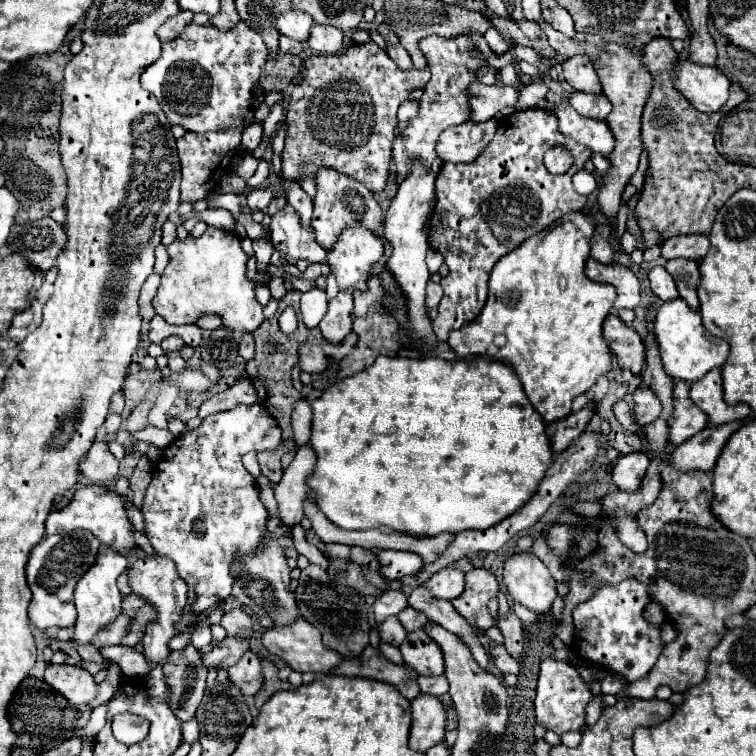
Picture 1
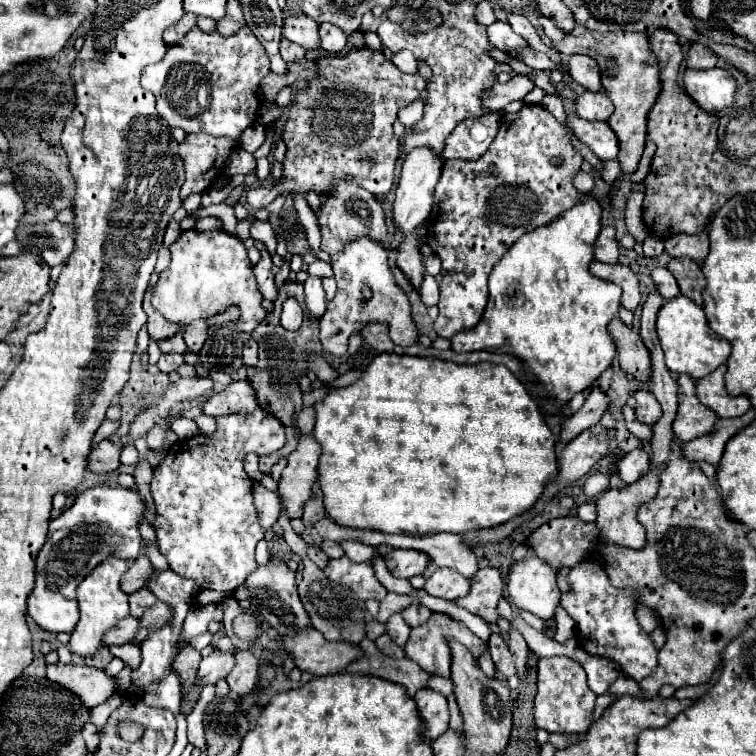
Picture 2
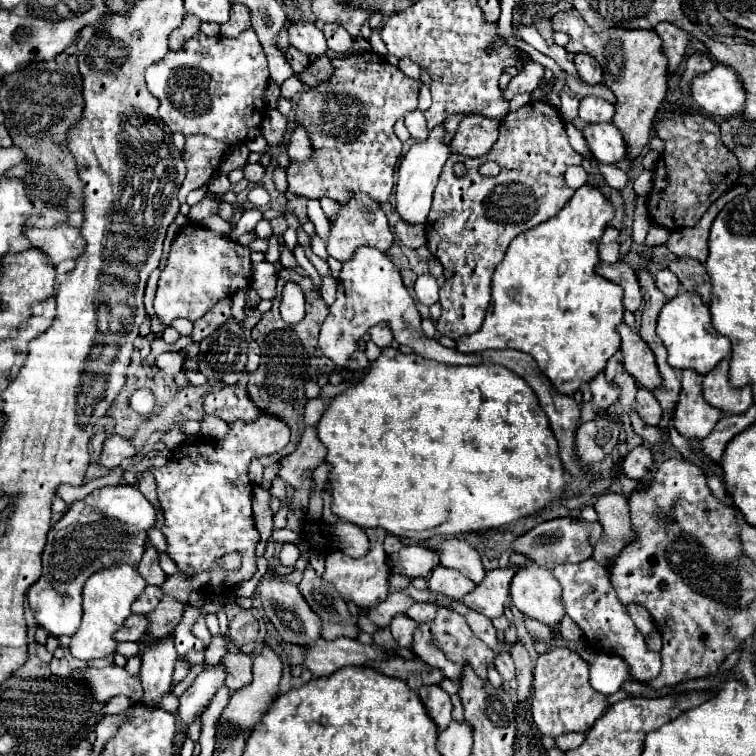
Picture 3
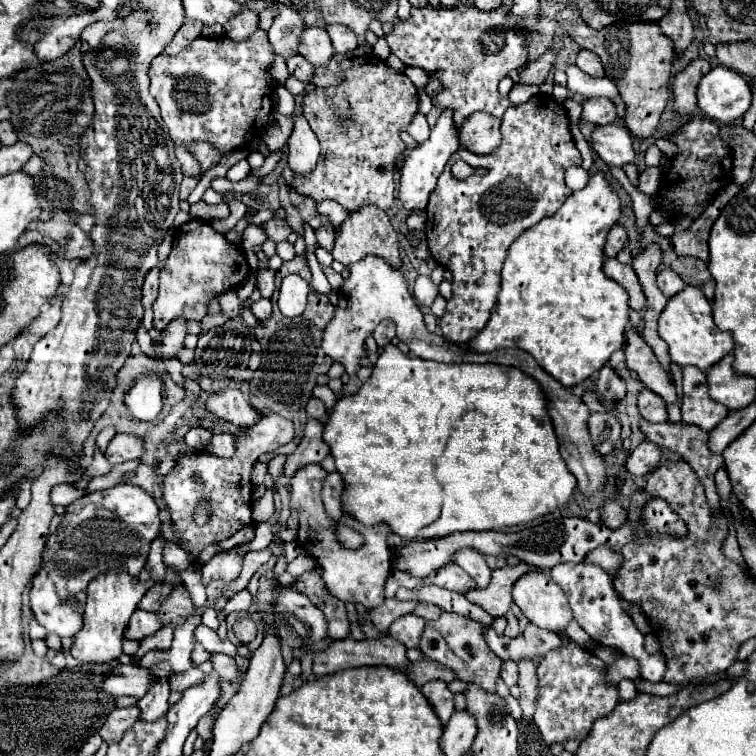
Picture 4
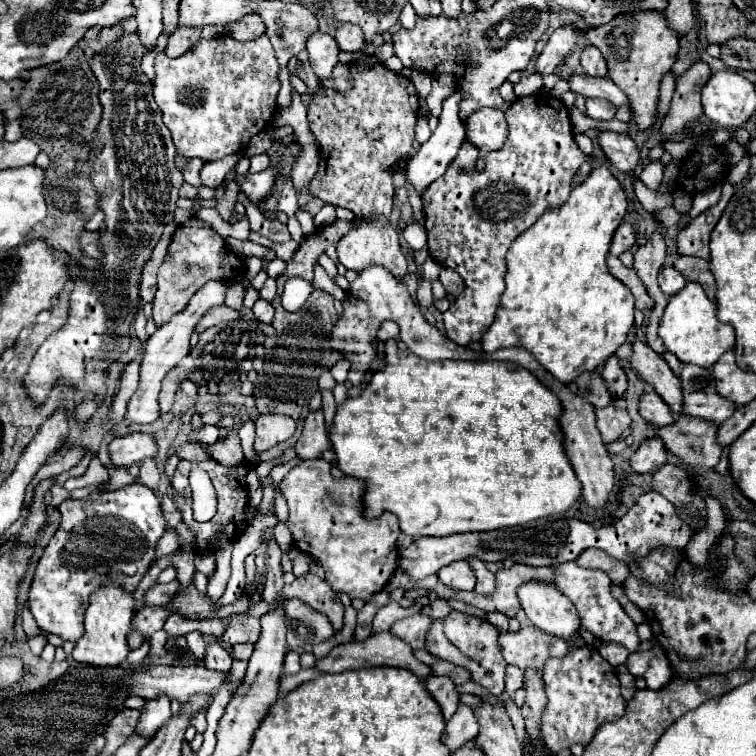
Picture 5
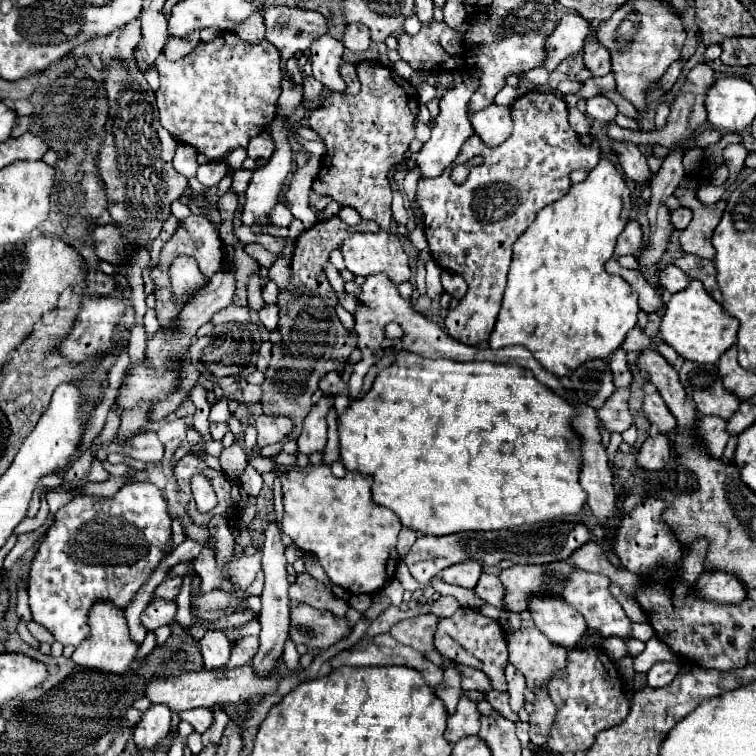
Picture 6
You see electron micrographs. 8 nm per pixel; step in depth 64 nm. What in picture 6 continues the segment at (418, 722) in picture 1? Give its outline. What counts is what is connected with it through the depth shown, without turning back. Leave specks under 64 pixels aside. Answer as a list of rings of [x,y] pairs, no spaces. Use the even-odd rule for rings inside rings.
[[[446,664],[444,668],[444,680],[434,688],[436,696],[444,702],[446,706],[446,712],[452,714],[456,710],[456,704],[462,696],[462,688],[460,688],[460,672],[458,672],[458,666],[456,664]]]

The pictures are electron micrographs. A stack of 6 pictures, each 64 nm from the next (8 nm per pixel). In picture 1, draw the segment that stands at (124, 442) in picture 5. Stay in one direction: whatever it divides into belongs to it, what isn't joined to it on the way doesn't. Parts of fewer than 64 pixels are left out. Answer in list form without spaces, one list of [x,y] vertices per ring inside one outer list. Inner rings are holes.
[[[94,442],[84,460],[80,460],[80,474],[90,484],[102,484],[118,476],[118,460],[110,454],[106,442]]]

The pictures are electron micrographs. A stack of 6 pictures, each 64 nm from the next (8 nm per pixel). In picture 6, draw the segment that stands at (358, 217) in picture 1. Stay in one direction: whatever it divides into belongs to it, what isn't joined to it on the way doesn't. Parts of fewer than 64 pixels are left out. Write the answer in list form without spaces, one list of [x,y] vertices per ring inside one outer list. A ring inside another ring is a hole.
[[[378,230],[378,232],[356,232],[352,238],[344,240],[340,246],[340,252],[344,256],[346,268],[356,274],[356,276],[368,276],[376,272],[386,272],[390,280],[398,286],[410,278],[410,266],[408,266],[408,256],[402,250],[402,244],[398,236],[392,230]]]

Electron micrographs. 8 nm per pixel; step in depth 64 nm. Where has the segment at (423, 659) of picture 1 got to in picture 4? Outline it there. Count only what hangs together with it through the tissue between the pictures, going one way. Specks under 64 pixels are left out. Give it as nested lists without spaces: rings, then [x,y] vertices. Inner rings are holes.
[[[444,612],[444,616],[440,616],[438,620],[426,622],[424,632],[420,636],[418,650],[422,652],[424,658],[450,668],[458,680],[474,682],[486,690],[494,690],[496,680],[500,678],[502,660],[488,648],[482,632],[484,632],[484,626],[480,622],[454,612]]]

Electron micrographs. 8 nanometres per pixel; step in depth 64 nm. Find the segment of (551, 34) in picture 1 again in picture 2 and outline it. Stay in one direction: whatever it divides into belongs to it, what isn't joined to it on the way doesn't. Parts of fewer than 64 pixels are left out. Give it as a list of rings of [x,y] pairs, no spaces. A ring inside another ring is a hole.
[[[582,32],[580,36],[564,36],[562,42],[554,44],[556,50],[562,54],[588,54],[592,56],[598,66],[600,66],[600,76],[602,76],[602,88],[606,90],[608,98],[614,102],[614,114],[608,118],[608,124],[612,126],[614,134],[618,136],[620,152],[618,152],[618,162],[622,166],[622,176],[628,176],[636,172],[644,142],[646,142],[646,118],[648,110],[656,102],[660,94],[660,78],[658,78],[658,62],[656,56],[650,52],[650,40],[644,34],[604,34],[600,40],[592,36],[592,32]]]

